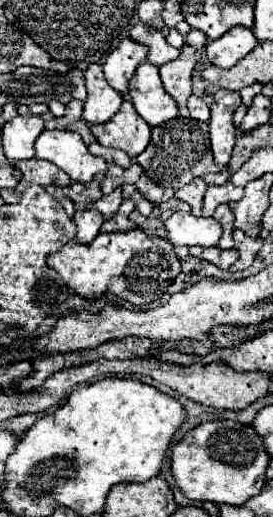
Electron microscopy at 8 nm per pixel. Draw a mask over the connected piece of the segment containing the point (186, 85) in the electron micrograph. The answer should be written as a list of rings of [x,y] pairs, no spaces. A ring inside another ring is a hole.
[[[191,29],[189,35],[185,37],[185,45],[181,47],[181,55],[175,61],[159,67],[163,87],[169,95],[173,95],[181,117],[189,117],[187,99],[191,95],[191,71],[201,59],[205,45],[207,45],[207,35],[197,29]]]

